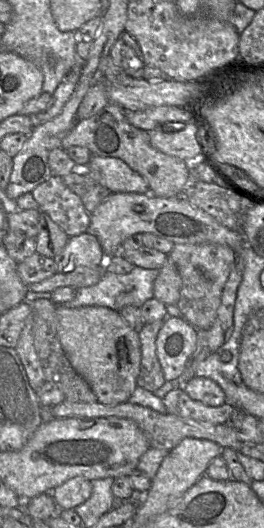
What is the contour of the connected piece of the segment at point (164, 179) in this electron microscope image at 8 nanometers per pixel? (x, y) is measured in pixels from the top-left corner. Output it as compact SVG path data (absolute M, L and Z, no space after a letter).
M113 103L107 105L93 116L78 120L62 141L61 148L83 146L92 155L115 157L126 162L134 171L147 181L149 193L157 197L177 197L192 181L193 166L191 162L165 154L150 143L148 131L133 126L126 118L124 109Z

